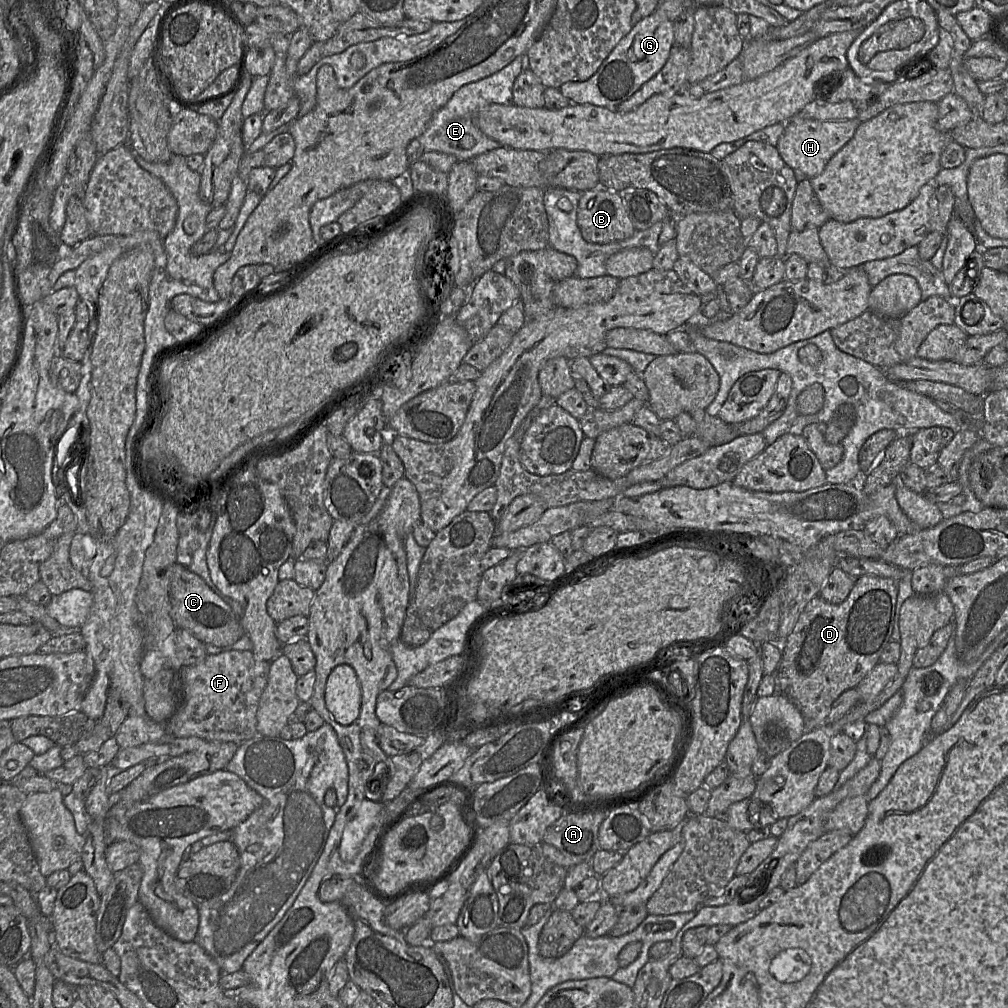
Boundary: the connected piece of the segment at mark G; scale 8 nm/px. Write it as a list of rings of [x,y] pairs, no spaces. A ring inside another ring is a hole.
[[[654,12],[651,15],[641,19],[635,25],[633,25],[631,31],[620,40],[620,42],[615,46],[615,48],[611,51],[608,57],[600,65],[596,73],[592,75],[588,80],[566,82],[561,85],[559,90],[565,97],[569,99],[571,104],[592,104],[595,106],[606,107],[608,109],[615,109],[620,103],[630,98],[644,83],[650,80],[662,69],[662,67],[665,65],[666,61],[670,56],[671,49],[673,46],[674,46],[674,22]]]

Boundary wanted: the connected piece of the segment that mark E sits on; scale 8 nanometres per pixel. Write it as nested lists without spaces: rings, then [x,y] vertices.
[[[522,56],[516,57],[511,63],[498,72],[462,86],[450,100],[439,109],[425,131],[417,138],[424,152],[442,152],[454,155],[458,161],[470,161],[486,152],[502,147],[496,140],[485,135],[477,126],[479,112],[490,104],[513,104],[513,84],[522,72]]]

